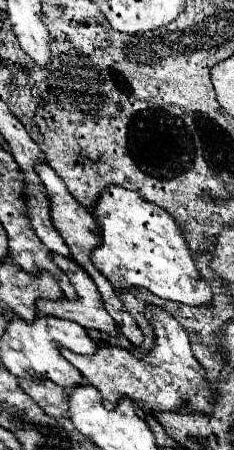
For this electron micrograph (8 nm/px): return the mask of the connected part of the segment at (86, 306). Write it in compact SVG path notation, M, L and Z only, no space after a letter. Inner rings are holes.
M53 255L53 261L57 263L57 267L61 271L65 271L65 275L69 277L71 285L75 287L77 291L77 299L75 301L67 301L67 299L61 299L61 301L49 301L49 299L39 299L37 301L37 309L39 309L39 315L53 315L53 317L59 317L59 319L67 319L67 321L75 321L79 323L81 327L85 329L97 329L97 331L103 331L111 337L119 337L119 329L113 321L113 317L105 311L103 307L103 301L101 301L101 295L93 283L93 279L85 273L85 269L81 269L81 265L77 265L73 259L67 259L67 257L61 257L61 255Z

